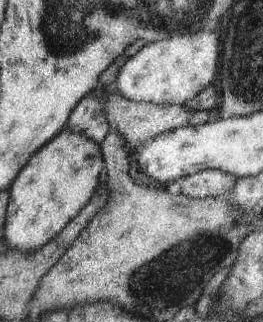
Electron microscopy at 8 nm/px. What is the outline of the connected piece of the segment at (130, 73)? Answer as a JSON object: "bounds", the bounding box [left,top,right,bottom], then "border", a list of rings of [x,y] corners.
{"bounds":[112,30,221,105],"border":[[[198,30],[180,36],[169,36],[168,39],[158,40],[156,43],[149,43],[120,67],[112,88],[118,91],[122,97],[136,102],[184,105],[190,99],[194,99],[202,89],[217,82],[221,54],[218,41],[218,37],[212,33],[212,30]]]}

